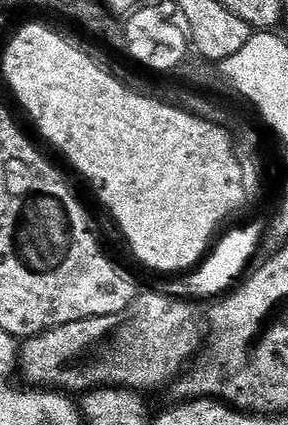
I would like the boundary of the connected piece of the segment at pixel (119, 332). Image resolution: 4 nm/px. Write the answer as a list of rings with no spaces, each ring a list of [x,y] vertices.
[[[160,291],[143,292],[128,309],[118,314],[84,318],[57,326],[21,344],[20,375],[30,382],[27,384],[42,389],[57,389],[63,393],[85,393],[100,387],[121,387],[139,393],[154,391],[157,387],[169,388],[204,346],[204,323],[198,320],[198,311],[193,305],[193,302]]]

